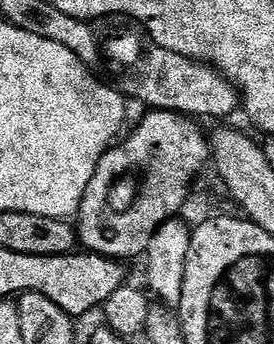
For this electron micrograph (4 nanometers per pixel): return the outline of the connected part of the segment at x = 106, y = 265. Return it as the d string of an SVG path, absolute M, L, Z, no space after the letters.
M16 252L16 295L48 296L52 304L78 320L81 319L81 314L86 314L97 306L98 309L105 307L108 296L112 296L116 288L127 285L126 270L122 266L125 265L119 259L89 252L75 252L64 256L28 256L24 252Z

